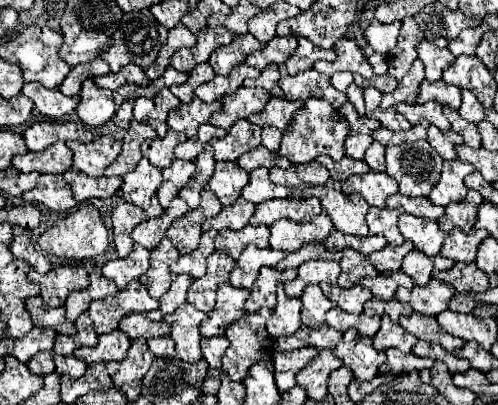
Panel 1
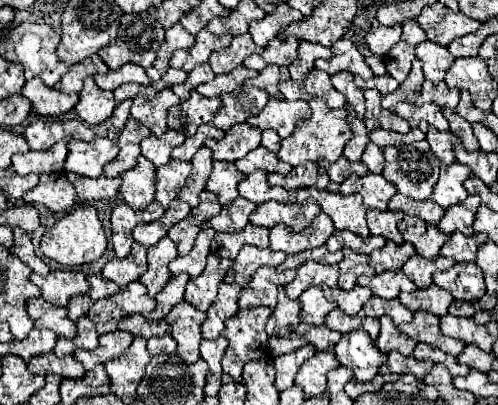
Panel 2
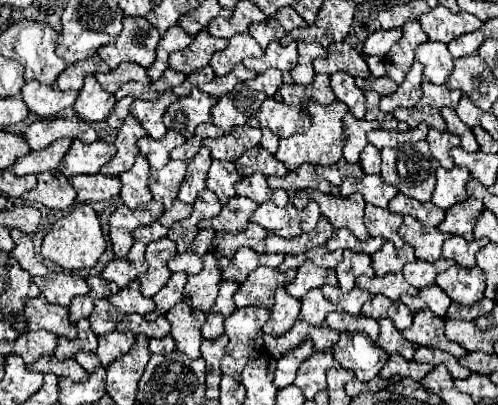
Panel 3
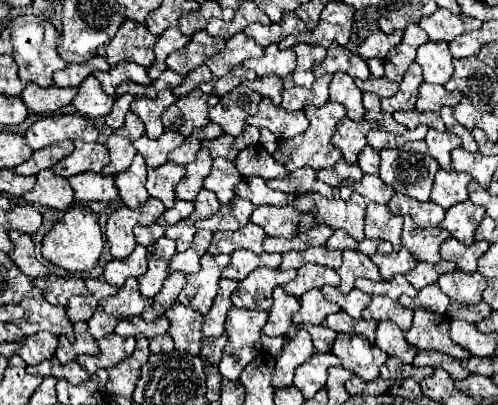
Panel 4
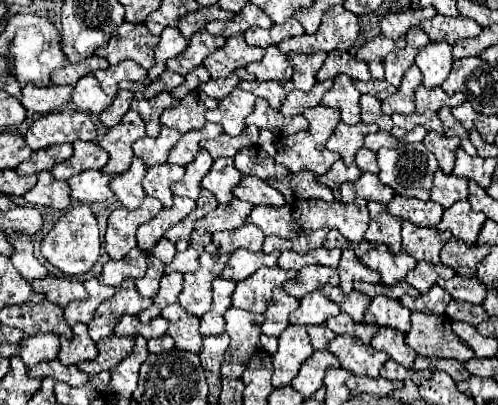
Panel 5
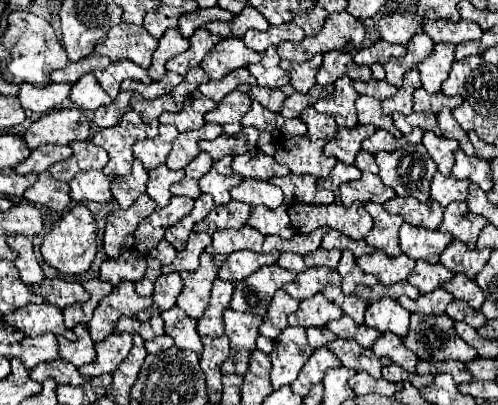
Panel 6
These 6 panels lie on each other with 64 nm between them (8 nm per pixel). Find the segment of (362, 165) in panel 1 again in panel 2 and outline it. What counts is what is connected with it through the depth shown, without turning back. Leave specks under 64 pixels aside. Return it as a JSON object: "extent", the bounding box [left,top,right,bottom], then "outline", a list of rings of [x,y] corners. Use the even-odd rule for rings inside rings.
{"extent":[318,158,368,184],"outline":[[[340,158],[340,160],[336,160],[336,162],[328,162],[328,160],[320,160],[318,162],[318,166],[320,168],[324,168],[326,172],[328,172],[328,176],[330,176],[330,180],[332,182],[336,182],[336,184],[340,184],[344,178],[348,178],[350,174],[358,174],[358,176],[364,176],[364,174],[368,174],[368,168],[362,164],[362,162],[350,162],[348,158]]]}

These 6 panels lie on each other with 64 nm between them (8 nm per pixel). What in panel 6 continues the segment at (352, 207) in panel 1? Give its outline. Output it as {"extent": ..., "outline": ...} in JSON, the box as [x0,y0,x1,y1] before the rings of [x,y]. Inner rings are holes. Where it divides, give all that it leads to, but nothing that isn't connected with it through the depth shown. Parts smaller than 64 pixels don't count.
{"extent":[288,202,372,240],"outline":[[[332,202],[328,206],[294,204],[288,208],[288,214],[290,214],[292,226],[302,234],[328,226],[346,234],[352,240],[364,240],[372,228],[372,218],[364,210],[364,204],[352,204],[348,208],[338,202]]]}

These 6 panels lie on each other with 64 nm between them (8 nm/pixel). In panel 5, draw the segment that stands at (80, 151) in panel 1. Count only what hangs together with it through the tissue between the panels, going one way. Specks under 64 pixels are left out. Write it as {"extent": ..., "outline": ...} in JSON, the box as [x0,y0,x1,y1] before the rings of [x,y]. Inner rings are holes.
{"extent":[52,142,108,180],"outline":[[[74,142],[74,154],[56,164],[52,168],[52,176],[56,180],[68,180],[70,176],[84,172],[84,170],[102,170],[104,164],[108,162],[108,152],[104,152],[96,142]]]}

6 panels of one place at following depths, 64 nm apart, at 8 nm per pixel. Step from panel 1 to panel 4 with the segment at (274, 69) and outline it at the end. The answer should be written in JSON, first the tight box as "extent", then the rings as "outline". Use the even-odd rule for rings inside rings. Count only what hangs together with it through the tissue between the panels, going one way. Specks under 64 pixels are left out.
{"extent":[250,76,282,104],"outline":[[[262,76],[250,82],[252,90],[270,98],[274,104],[280,104],[280,92],[282,92],[282,78],[280,76]]]}

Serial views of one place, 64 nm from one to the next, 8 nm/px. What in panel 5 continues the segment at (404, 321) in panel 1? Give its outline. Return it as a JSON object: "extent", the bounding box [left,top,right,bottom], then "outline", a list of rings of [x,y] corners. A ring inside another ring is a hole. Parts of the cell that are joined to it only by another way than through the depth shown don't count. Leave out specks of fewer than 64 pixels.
{"extent":[406,312,474,362],"outline":[[[412,312],[412,328],[406,334],[406,342],[420,356],[454,358],[460,362],[468,362],[474,356],[474,352],[454,336],[448,316]]]}

